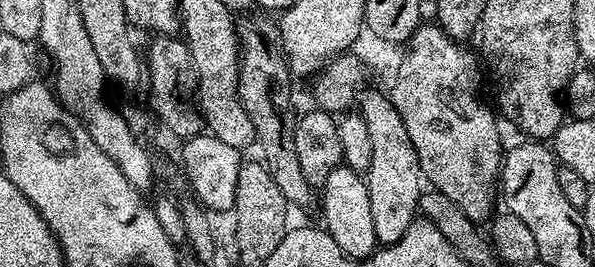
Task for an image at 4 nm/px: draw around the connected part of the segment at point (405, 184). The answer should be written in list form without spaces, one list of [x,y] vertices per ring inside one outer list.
[[[368,90],[360,95],[359,113],[367,120],[367,132],[371,132],[371,164],[367,171],[371,217],[378,243],[390,246],[401,239],[418,217],[423,175],[417,149],[411,144],[411,136],[407,136],[407,124],[403,124],[403,116],[399,116],[392,97],[386,91],[384,94],[381,90]]]

